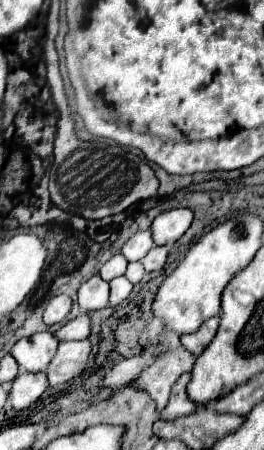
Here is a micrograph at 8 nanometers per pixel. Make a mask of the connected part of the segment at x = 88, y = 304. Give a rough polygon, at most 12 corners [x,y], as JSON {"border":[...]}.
{"border":[[91,276],[79,288],[83,312],[101,310],[109,300],[109,284]]}

